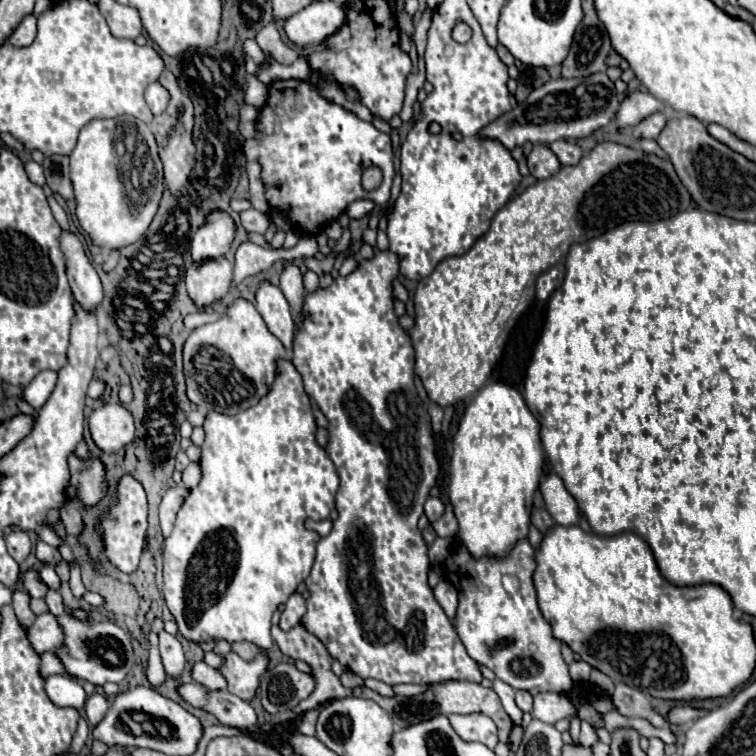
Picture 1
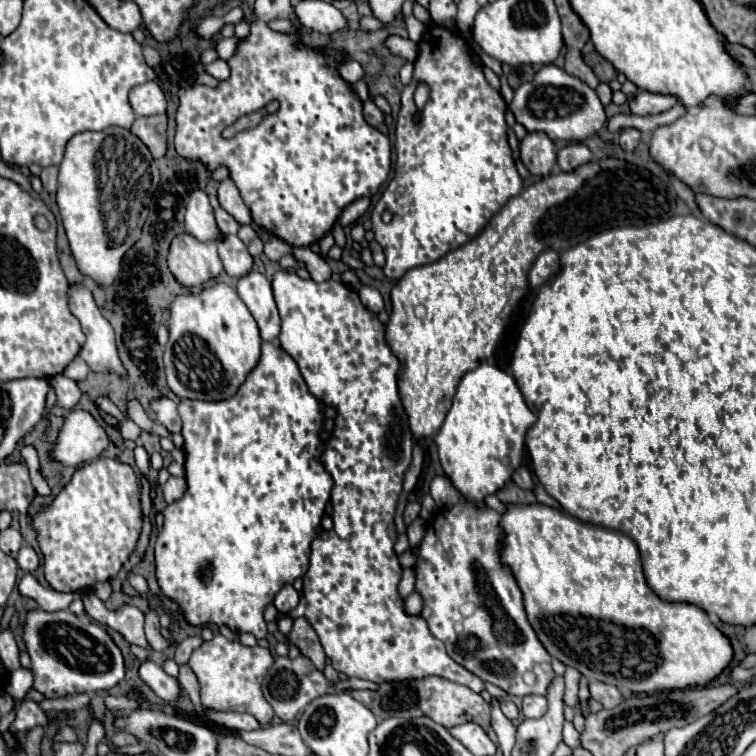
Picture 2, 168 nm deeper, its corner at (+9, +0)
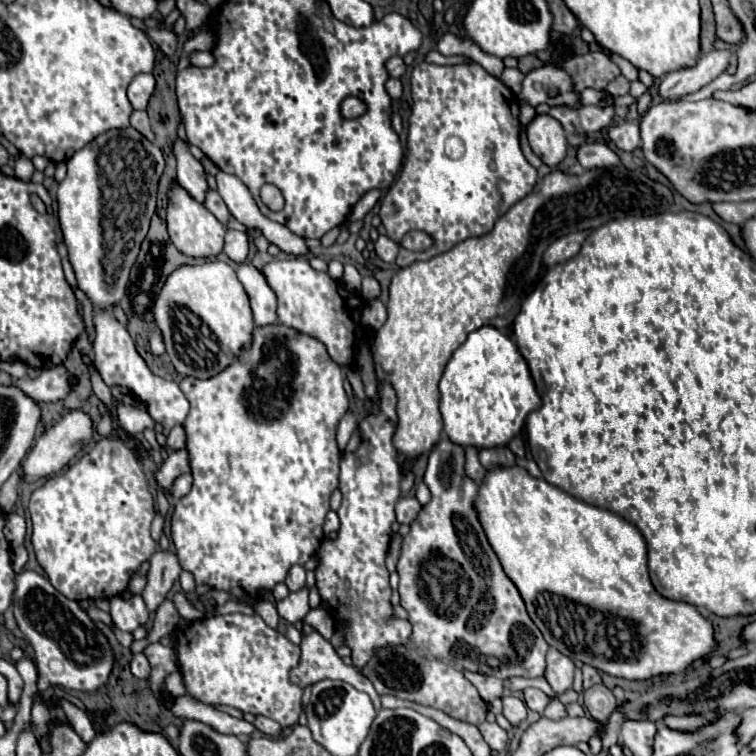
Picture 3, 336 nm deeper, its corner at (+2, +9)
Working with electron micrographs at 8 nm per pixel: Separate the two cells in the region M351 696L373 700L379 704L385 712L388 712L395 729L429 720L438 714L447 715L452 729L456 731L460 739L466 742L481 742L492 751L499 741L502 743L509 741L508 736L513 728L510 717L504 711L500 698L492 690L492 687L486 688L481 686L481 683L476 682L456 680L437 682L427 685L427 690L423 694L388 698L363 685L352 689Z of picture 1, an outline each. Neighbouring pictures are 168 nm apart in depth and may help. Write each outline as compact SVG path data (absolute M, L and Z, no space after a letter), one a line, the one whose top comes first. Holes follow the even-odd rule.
M456 680L437 682L436 684L427 685L427 690L425 690L423 694L409 697L394 696L388 698L381 696L363 685L352 689L351 696L373 700L376 704L379 704L385 712L388 712L395 729L405 728L411 726L411 724L429 720L433 716L438 716L438 714L465 715L474 713L484 714L496 723L499 741L502 743L507 743L509 741L508 736L513 728L510 717L508 717L508 714L504 711L500 698L498 698L496 692L492 690L492 687L486 688L481 686L481 683L476 682Z
M484 714L447 715L452 729L466 742L481 742L494 750L499 742L497 726L490 717Z

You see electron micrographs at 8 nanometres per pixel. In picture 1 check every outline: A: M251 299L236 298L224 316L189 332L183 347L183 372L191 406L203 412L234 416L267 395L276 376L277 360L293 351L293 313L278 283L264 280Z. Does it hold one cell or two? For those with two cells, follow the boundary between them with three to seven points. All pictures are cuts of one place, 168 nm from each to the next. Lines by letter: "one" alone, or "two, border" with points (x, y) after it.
A: two, border (251, 299), (253, 306), (263, 319), (267, 329), (282, 344), (288, 355)

